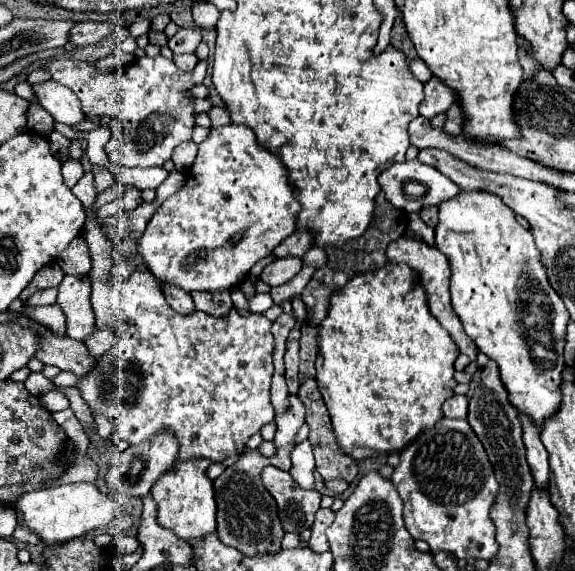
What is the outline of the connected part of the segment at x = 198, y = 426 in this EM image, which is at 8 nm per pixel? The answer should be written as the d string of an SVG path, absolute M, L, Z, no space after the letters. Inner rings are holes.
M128 229L126 239L118 241L116 247L128 257L136 259L136 269L124 283L113 283L116 293L110 293L114 315L120 322L118 343L112 327L94 329L94 333L84 341L90 357L96 359L96 365L76 383L82 399L92 409L92 413L106 417L112 423L114 431L130 445L138 445L162 431L168 431L180 443L178 457L182 461L208 459L212 463L222 463L226 457L240 455L248 439L256 431L260 431L262 425L270 423L276 417L270 405L270 379L274 373L274 335L270 329L274 321L270 321L262 313L252 311L248 315L240 315L236 307L232 307L222 319L204 315L204 311L178 315L166 303L162 285L158 283L158 279L154 279L154 275L150 275L150 269L146 267L142 255L138 255L138 239L134 237L132 229Z

